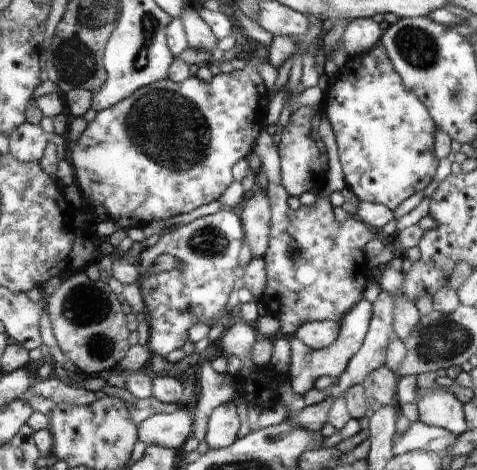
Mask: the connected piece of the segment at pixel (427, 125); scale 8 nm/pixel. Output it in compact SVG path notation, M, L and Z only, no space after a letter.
M379 44L371 53L348 56L338 71L324 95L322 112L326 112L335 134L345 184L356 199L384 204L393 211L414 192L423 191L434 176L438 166L435 121L423 101L402 84L385 46Z

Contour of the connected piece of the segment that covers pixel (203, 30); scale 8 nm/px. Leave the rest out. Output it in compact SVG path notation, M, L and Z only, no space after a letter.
M188 4L179 18L182 20L190 50L210 53L217 48L218 40L202 20L196 4Z

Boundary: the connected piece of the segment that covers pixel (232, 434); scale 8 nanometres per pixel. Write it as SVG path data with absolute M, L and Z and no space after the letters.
M230 401L214 408L210 414L205 436L209 448L226 448L238 440L240 416L237 405L238 401Z

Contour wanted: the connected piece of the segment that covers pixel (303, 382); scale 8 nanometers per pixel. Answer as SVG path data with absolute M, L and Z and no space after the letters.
M364 299L354 306L342 317L339 325L338 338L328 348L310 350L304 346L295 335L289 338L292 356L288 369L288 381L291 383L291 390L294 396L299 397L308 392L319 376L339 377L348 366L350 359L360 350L364 337L368 332L369 322L373 313L373 303Z

